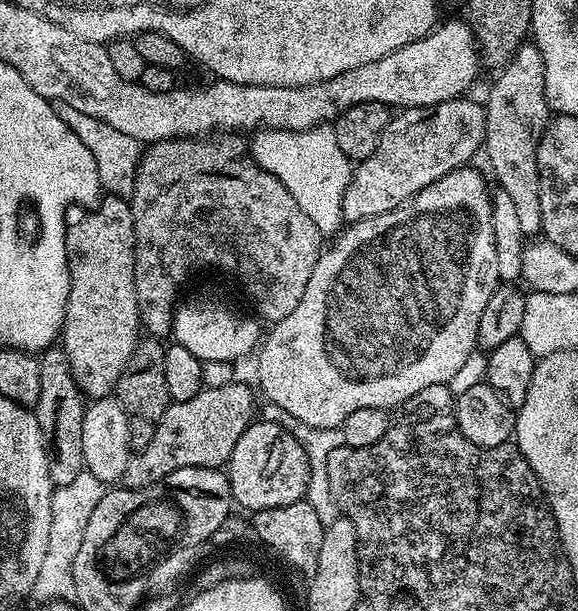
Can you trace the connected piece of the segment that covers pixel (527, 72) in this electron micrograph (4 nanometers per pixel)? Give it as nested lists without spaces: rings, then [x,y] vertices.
[[[524,42],[516,50],[516,54],[512,54],[512,58],[495,76],[498,77],[495,78],[494,85],[491,86],[486,100],[484,99],[486,109],[484,157],[486,156],[491,170],[494,171],[495,181],[493,180],[493,183],[497,187],[503,188],[512,198],[523,237],[534,238],[542,231],[540,174],[536,170],[536,150],[542,132],[546,129],[546,125],[552,116],[550,108],[546,105],[546,95],[544,94],[544,58],[533,42]]]

